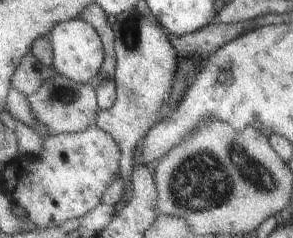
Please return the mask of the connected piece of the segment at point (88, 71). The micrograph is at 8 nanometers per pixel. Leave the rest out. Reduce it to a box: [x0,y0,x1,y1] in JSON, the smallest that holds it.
[48,17,106,85]

